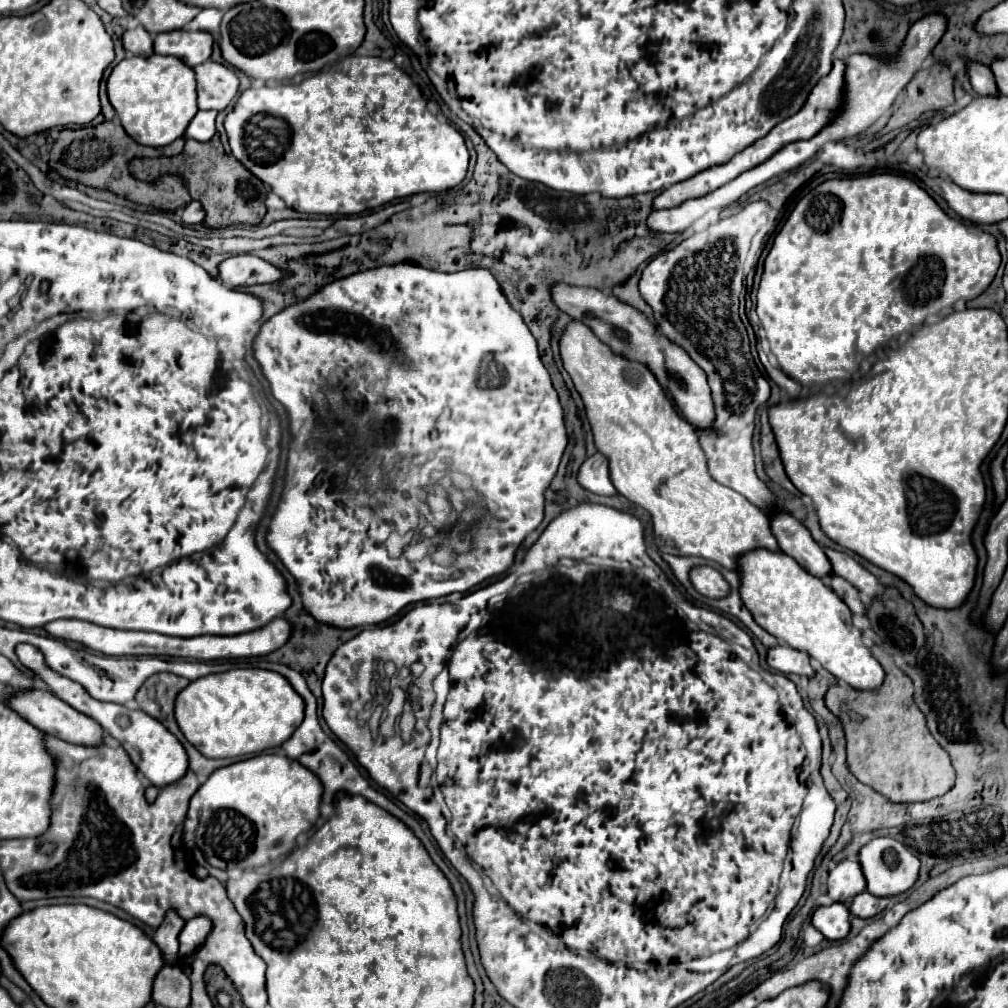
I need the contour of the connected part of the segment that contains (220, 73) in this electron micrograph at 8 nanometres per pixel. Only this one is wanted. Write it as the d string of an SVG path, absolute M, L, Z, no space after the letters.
M207 60L207 62L203 62L203 66L195 66L193 70L195 70L195 78L197 78L199 110L225 110L239 96L239 78L227 66Z

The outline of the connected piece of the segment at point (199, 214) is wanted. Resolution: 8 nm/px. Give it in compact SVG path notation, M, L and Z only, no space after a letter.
M193 200L183 208L183 218L181 218L183 224L201 224L203 218L205 218L205 214L203 214L203 208L199 202Z

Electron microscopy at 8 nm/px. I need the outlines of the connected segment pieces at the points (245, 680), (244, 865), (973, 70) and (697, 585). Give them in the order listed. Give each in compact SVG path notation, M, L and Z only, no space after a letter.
M237 668L221 674L209 674L193 680L175 698L175 718L183 736L207 758L235 758L255 754L283 744L303 722L303 698L277 672L259 668Z
M259 754L217 768L189 802L185 840L195 844L215 868L249 870L263 866L291 852L295 838L317 822L321 790L319 778L287 756Z
M967 62L965 64L969 82L973 86L973 90L977 90L979 96L987 96L987 94L997 94L997 86L995 86L995 78L991 76L989 66L979 64L979 62Z
M693 566L689 572L689 580L693 588L707 598L723 598L723 594L727 594L729 590L729 584L711 566Z

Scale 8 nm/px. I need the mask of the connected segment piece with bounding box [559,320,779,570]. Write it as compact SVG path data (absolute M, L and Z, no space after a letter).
M577 320L563 328L559 352L585 404L595 446L609 460L613 486L651 514L661 552L701 556L735 570L737 556L749 550L779 550L763 510L711 478L697 432L675 412L645 364L611 352L587 324Z

